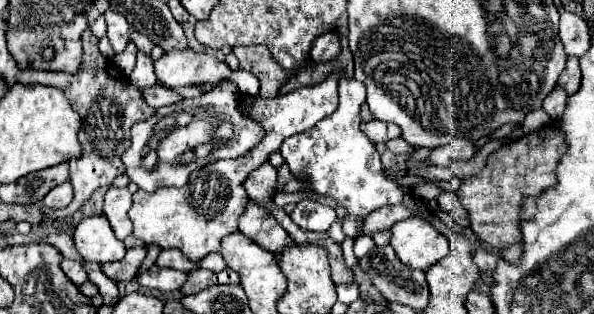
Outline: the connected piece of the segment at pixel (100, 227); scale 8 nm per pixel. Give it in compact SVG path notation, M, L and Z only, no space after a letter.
M106 216L84 218L74 232L74 242L84 260L100 264L118 262L126 254L124 242L114 236Z

